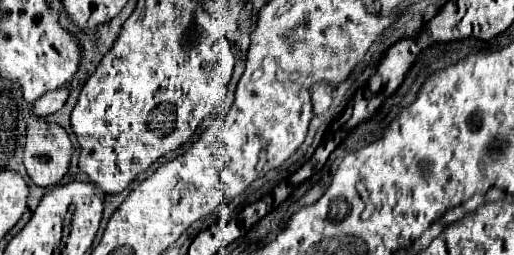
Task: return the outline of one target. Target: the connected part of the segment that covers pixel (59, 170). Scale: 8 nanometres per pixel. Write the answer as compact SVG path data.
M37 119L29 121L27 147L25 147L25 159L23 161L25 161L27 175L35 185L39 185L39 187L57 185L63 179L63 175L67 173L71 151L73 151L71 141L69 141L69 135L63 127L59 127L59 125L51 127L45 121L37 121Z

